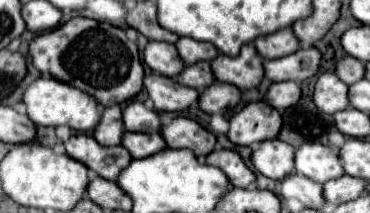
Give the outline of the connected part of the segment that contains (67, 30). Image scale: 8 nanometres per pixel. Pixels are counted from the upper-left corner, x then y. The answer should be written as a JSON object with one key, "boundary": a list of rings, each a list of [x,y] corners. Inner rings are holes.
{"boundary":[[[75,17],[69,23],[33,39],[29,55],[43,75],[87,91],[103,107],[125,103],[143,89],[143,63],[137,43],[127,37],[123,27],[113,27],[111,23]]]}

